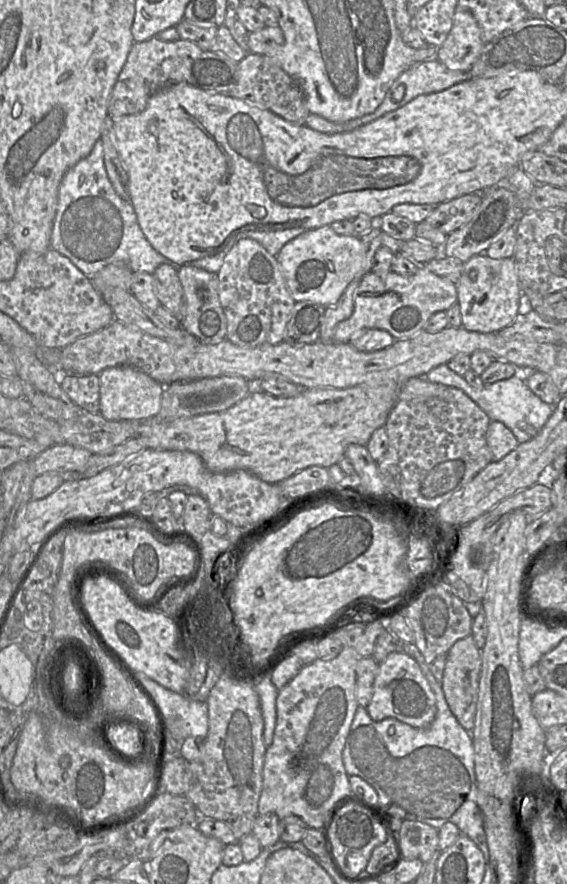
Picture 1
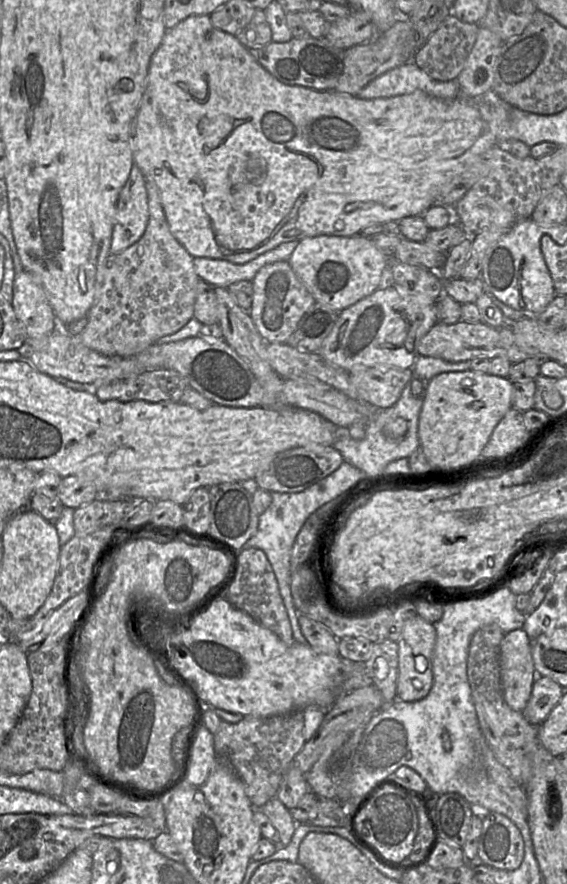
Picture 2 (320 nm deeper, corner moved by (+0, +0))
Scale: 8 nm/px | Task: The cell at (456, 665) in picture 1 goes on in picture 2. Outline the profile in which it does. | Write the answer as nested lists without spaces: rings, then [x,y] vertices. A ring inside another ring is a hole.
[[[522,628],[506,633],[500,644],[500,679],[504,700],[511,709],[525,709],[537,676],[527,633]]]

